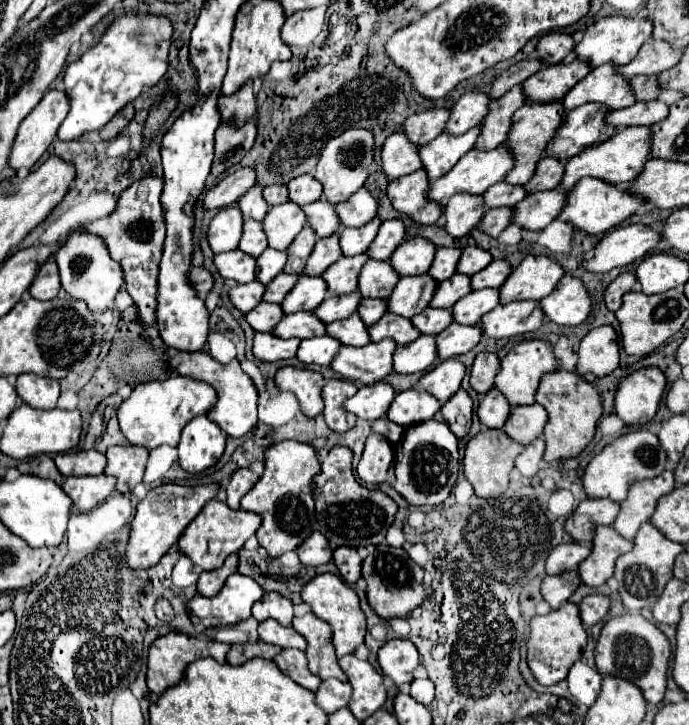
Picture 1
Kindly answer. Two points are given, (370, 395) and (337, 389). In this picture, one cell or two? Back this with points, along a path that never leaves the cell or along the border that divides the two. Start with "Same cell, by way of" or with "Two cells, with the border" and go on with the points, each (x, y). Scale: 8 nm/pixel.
Two cells, with the border (357, 419), (355, 414), (349, 413), (346, 410), (345, 403), (348, 398), (356, 394), (359, 384)

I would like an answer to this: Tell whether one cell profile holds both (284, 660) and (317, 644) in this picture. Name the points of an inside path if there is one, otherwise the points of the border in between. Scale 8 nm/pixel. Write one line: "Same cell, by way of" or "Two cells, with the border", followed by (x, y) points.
Two cells, with the border (305, 651), (305, 655), (308, 661), (308, 668), (310, 669), (310, 672), (312, 674), (315, 674), (316, 676), (319, 676), (322, 680)

